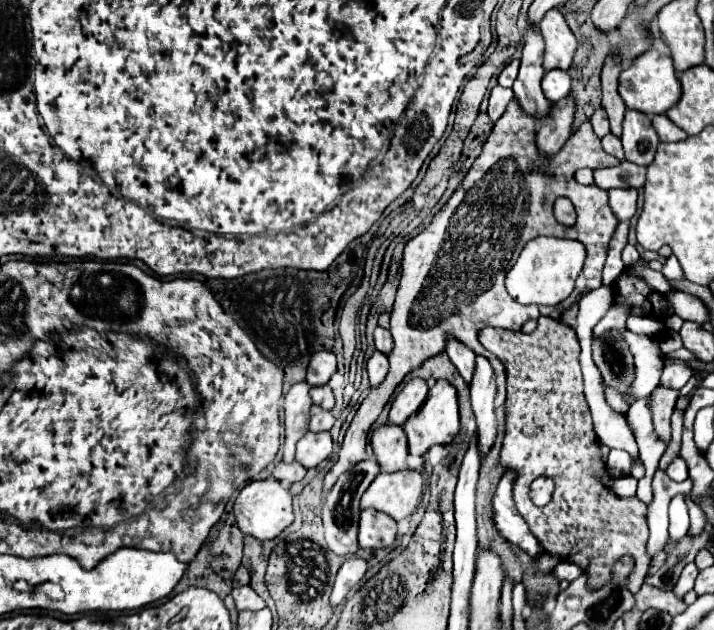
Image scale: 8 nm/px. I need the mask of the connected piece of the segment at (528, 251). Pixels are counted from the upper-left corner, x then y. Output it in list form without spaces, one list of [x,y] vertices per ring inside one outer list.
[[[538,236],[522,248],[516,264],[508,270],[506,290],[520,304],[556,306],[564,298],[568,298],[570,292],[574,290],[574,282],[576,282],[578,274],[582,272],[584,260],[586,260],[584,244],[580,244],[576,240],[566,240],[566,238]]]

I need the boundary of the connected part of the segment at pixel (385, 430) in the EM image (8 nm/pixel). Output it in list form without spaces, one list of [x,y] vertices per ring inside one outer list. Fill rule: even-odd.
[[[386,424],[372,432],[372,448],[384,472],[400,472],[408,468],[408,440],[400,426]]]

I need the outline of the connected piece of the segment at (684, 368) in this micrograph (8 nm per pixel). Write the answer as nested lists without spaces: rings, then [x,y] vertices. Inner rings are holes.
[[[664,358],[664,362],[666,366],[662,372],[660,384],[668,388],[682,388],[694,376],[694,370],[680,358]]]

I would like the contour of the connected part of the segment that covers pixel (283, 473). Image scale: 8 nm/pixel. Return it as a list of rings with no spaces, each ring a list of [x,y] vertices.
[[[278,462],[276,468],[274,468],[274,476],[280,480],[280,482],[286,482],[286,484],[292,484],[292,482],[298,482],[306,476],[306,468],[300,466],[298,462],[292,462],[292,464],[286,464],[286,462]]]

